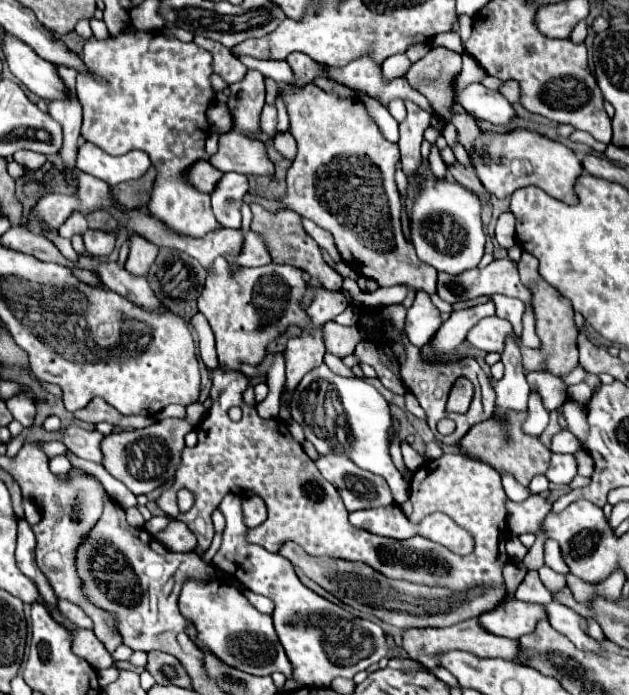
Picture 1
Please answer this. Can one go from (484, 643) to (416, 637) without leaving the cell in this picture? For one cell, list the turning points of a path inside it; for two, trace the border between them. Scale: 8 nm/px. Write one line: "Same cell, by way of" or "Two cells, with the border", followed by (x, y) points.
Same cell, by way of (450, 643)

